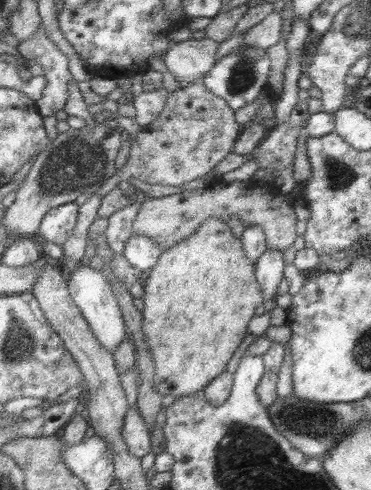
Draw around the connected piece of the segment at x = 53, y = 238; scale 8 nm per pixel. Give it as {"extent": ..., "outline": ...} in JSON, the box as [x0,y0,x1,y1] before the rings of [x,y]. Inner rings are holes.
{"extent":[40,202,79,247],"outline":[[[74,202],[51,209],[45,216],[40,235],[50,243],[64,247],[78,222],[78,209],[79,206]]]}

